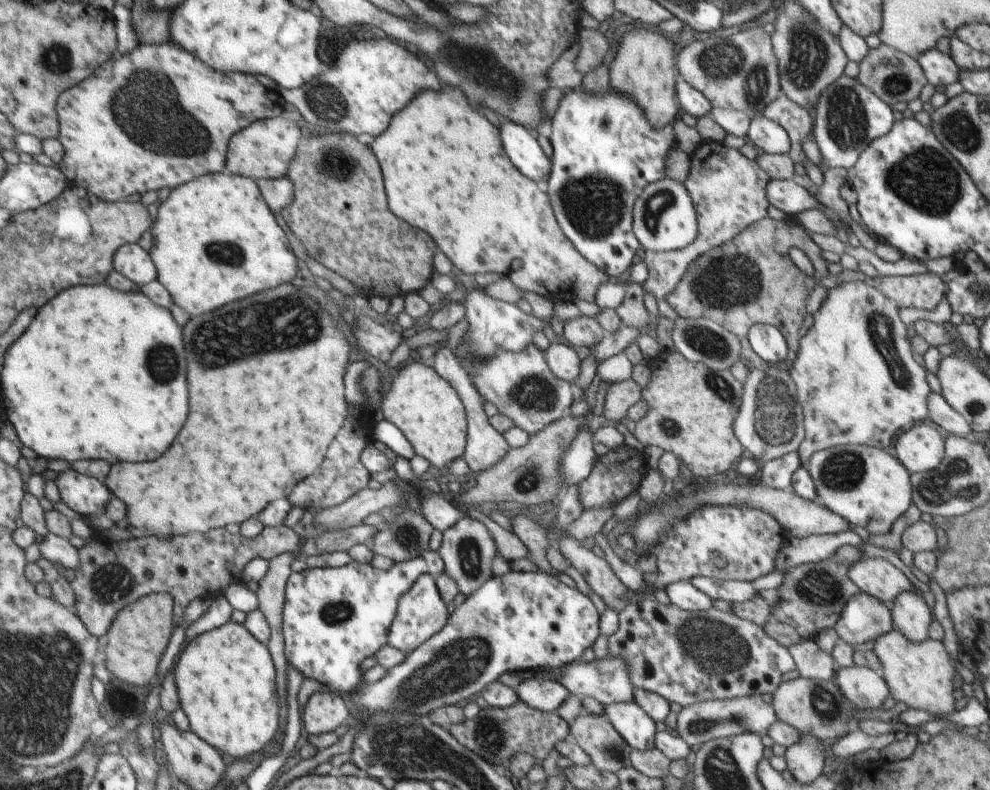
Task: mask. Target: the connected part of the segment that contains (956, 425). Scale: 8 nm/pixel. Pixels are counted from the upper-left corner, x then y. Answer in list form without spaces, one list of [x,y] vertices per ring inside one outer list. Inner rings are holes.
[[[930,392],[928,396],[928,412],[930,412],[930,420],[938,424],[940,428],[944,428],[946,432],[952,435],[969,437],[972,432],[970,424],[960,416],[956,410],[950,408],[950,404],[939,393]]]

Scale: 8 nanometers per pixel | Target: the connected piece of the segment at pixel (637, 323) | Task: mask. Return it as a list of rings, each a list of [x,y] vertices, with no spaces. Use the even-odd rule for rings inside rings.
[[[628,280],[626,282],[625,297],[616,309],[618,316],[622,319],[623,324],[628,328],[644,328],[649,321],[649,312],[643,300],[643,288],[640,283]]]

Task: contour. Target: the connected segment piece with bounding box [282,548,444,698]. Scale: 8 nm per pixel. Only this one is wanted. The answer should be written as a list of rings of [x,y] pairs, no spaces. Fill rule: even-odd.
[[[423,550],[408,562],[394,563],[387,570],[370,563],[348,562],[341,567],[314,567],[292,573],[287,580],[282,610],[287,660],[305,678],[316,680],[344,698],[365,683],[360,664],[388,645],[388,630],[402,594],[422,574],[437,577],[444,573],[439,551]]]

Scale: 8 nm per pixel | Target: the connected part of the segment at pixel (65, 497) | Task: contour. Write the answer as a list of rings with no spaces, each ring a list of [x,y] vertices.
[[[68,468],[57,473],[54,480],[60,498],[74,512],[84,514],[103,514],[106,512],[106,502],[112,497],[106,482]]]

